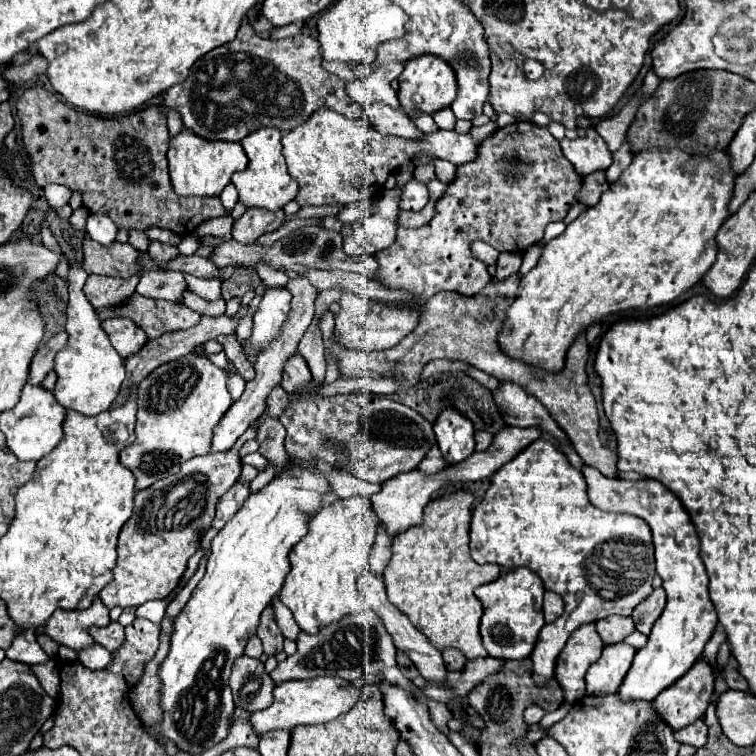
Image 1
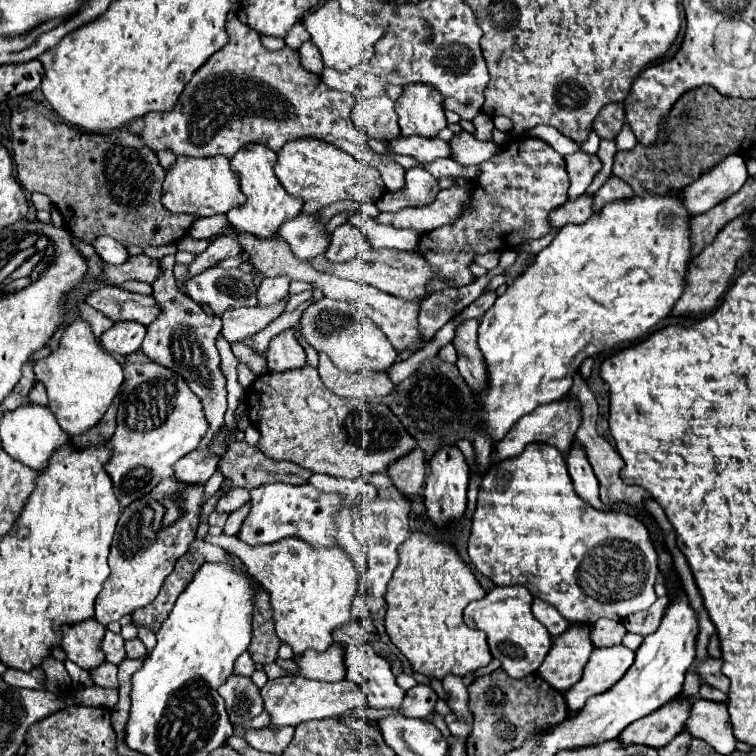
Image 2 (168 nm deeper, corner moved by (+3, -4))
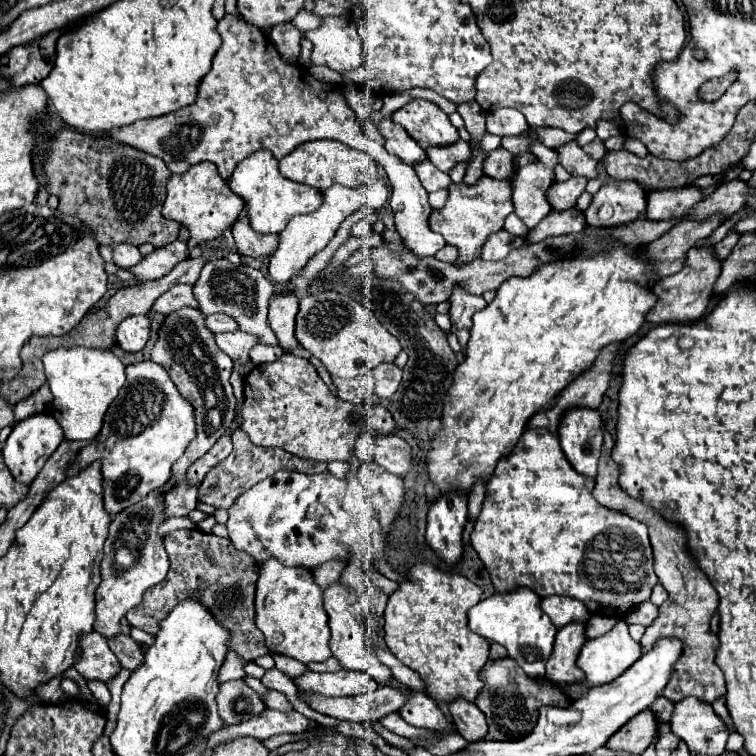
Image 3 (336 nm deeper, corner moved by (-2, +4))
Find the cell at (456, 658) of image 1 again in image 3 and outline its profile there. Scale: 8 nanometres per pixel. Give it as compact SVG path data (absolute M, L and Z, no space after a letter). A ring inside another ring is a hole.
M456 698L450 702L450 714L452 714L452 720L460 736L464 736L468 742L478 742L484 736L484 732L488 730L486 718L474 702Z

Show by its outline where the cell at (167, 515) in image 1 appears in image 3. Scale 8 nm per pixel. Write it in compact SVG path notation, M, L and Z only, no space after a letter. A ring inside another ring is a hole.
M162 488L150 492L148 498L140 500L132 508L118 512L110 524L110 536L104 548L104 560L100 564L102 582L96 590L96 622L94 630L112 638L120 634L120 620L130 608L140 604L144 592L156 586L168 574L170 560L164 550L164 536L158 534L158 528L168 520L164 508Z

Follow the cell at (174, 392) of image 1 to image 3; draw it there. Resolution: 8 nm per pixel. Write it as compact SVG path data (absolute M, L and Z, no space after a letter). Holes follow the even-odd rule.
M152 360L136 362L126 366L126 384L106 412L100 440L80 450L68 476L74 476L78 468L92 464L92 460L102 460L106 508L118 514L146 498L152 490L162 488L172 474L172 464L184 454L194 438L196 420L192 402L178 392L164 366Z

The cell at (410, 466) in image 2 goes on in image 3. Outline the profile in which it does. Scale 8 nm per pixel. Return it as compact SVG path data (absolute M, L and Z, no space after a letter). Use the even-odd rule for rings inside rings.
M378 436L374 438L376 444L376 464L380 464L384 470L406 478L406 474L414 466L412 448L410 444L400 436Z

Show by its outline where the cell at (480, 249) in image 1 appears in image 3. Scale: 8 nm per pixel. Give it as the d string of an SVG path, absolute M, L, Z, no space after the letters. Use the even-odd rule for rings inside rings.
M506 230L494 232L492 236L488 236L488 240L482 246L480 258L482 260L502 260L504 256L508 256L508 252L512 248L518 248L522 244L522 238L516 238L512 234L508 234Z

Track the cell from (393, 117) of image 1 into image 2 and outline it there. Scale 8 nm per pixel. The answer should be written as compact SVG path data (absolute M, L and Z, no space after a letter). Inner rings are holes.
M401 136L399 140L391 140L391 144L387 144L387 148L393 150L395 154L411 156L421 164L429 164L437 158L451 158L451 148L447 148L447 142L439 140L439 138L423 138L423 136L405 138L405 136Z

